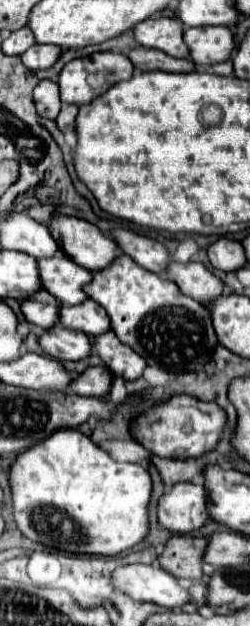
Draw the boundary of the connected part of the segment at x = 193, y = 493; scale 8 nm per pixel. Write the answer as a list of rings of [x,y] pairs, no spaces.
[[[176,483],[158,501],[158,523],[172,533],[192,533],[208,521],[208,495],[202,485]]]

